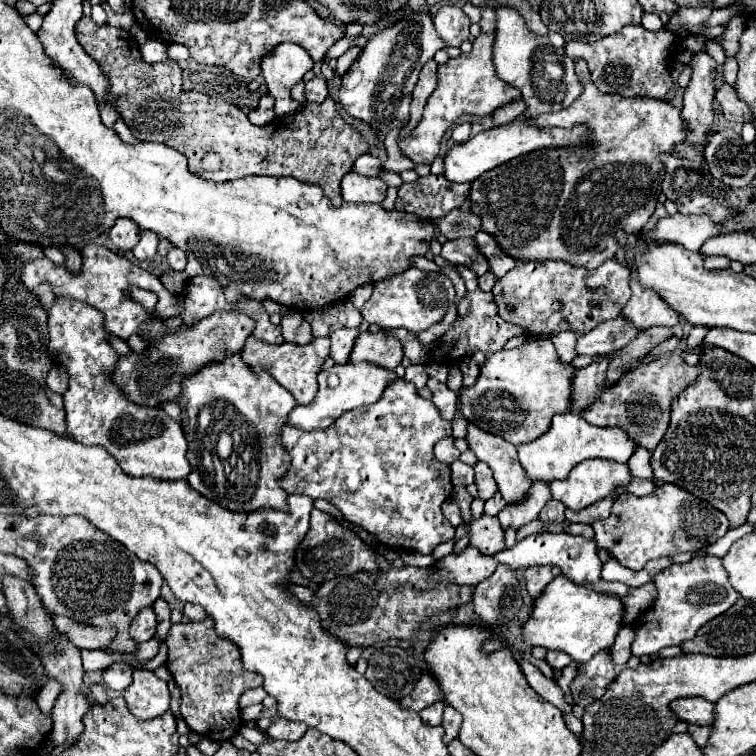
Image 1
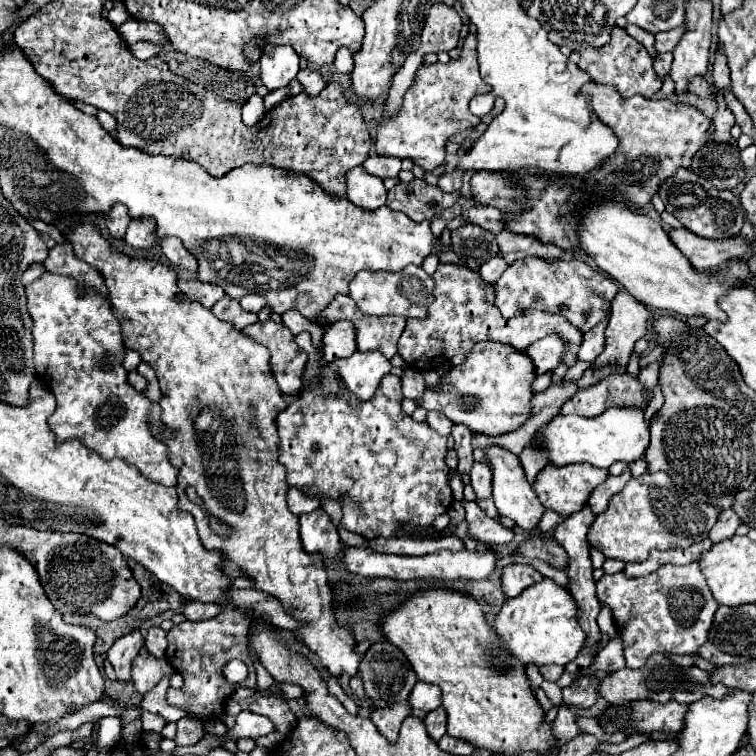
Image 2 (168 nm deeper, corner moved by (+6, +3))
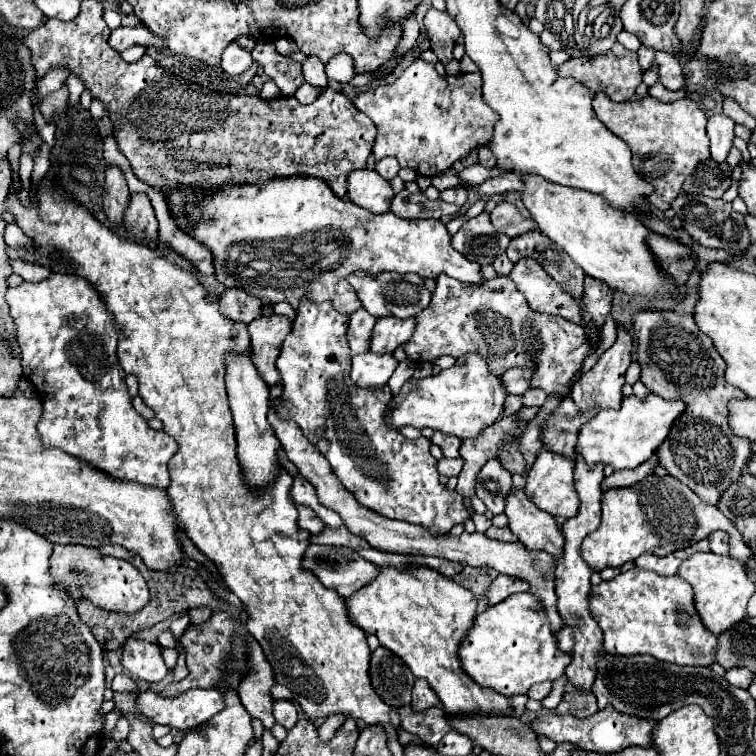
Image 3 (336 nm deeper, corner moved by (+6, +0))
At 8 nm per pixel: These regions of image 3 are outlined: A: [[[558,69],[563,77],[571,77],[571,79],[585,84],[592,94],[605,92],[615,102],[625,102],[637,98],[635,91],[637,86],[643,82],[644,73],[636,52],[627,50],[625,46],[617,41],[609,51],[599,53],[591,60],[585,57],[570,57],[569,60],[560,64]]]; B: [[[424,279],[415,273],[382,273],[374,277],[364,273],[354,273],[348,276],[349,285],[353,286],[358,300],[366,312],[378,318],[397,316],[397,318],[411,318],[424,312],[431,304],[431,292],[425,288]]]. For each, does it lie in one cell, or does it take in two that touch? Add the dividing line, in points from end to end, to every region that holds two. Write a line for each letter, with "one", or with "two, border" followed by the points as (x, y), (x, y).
A: one
B: one

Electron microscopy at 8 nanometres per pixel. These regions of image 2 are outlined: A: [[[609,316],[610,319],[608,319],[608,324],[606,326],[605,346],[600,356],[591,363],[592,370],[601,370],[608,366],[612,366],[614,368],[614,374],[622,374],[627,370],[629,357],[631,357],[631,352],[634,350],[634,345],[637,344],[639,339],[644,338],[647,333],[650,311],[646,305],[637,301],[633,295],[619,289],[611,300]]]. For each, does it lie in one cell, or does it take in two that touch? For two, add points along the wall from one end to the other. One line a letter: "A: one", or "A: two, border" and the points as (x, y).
A: one

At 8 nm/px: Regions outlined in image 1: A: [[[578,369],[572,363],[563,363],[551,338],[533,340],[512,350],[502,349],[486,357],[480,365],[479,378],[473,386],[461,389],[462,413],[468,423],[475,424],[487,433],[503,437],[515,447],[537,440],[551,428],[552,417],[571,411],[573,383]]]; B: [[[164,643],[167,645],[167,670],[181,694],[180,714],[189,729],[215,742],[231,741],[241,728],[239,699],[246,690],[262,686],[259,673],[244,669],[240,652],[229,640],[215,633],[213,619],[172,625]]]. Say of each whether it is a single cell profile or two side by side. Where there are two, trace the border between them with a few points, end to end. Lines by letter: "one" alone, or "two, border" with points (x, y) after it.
A: one
B: one

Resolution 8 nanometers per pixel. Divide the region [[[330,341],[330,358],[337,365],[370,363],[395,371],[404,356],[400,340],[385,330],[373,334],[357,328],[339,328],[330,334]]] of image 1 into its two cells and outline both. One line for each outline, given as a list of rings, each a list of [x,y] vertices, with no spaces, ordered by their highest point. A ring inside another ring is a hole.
[[[339,328],[330,334],[330,358],[337,365],[349,363],[349,357],[359,333],[360,331],[357,328]]]
[[[361,331],[359,337],[355,340],[355,345],[351,355],[349,357],[349,363],[370,363],[380,366],[388,371],[395,371],[397,366],[401,365],[401,359],[403,359],[404,351],[402,345],[398,338],[395,336],[389,335],[387,331],[376,332],[376,334],[371,333],[370,331]]]

